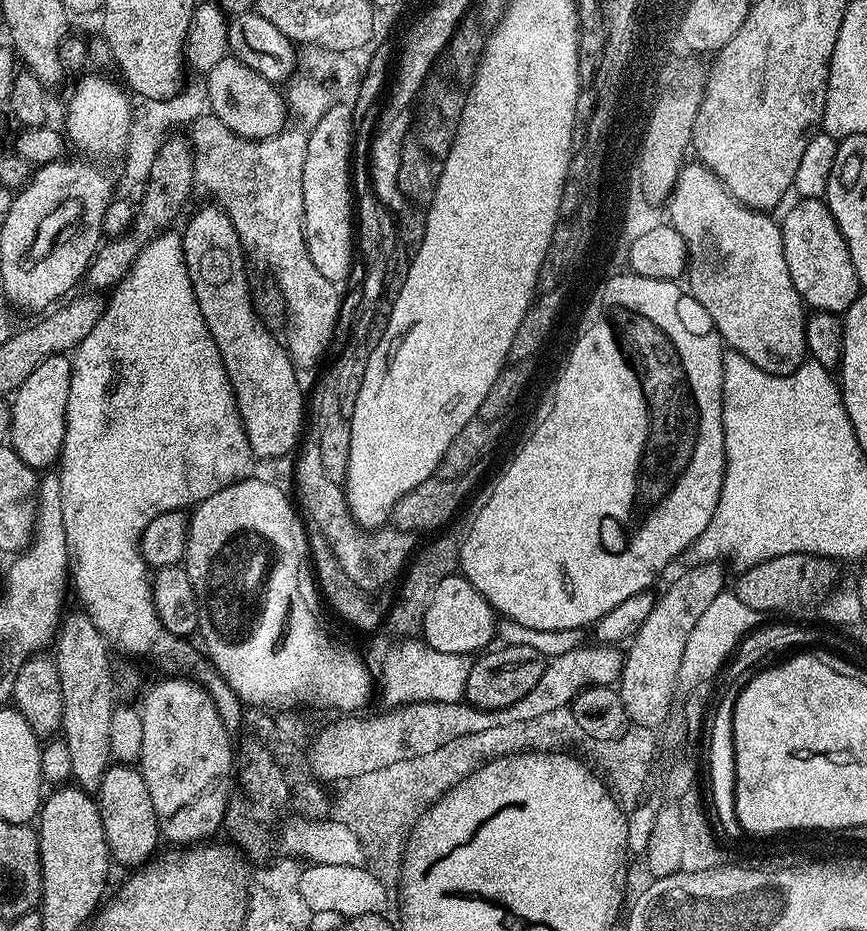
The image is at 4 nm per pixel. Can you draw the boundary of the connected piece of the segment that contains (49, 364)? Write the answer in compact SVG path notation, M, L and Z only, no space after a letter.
M61 354L58 356L51 356L40 363L35 370L26 378L26 382L22 382L22 386L16 389L14 399L11 407L11 433L10 433L10 447L16 451L18 458L22 458L22 462L26 462L34 470L48 470L53 467L60 459L60 451L64 445L64 431L66 430L66 406L70 398L70 378L72 377L72 361L67 355Z

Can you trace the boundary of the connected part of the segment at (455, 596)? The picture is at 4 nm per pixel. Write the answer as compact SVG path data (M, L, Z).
M453 574L442 578L438 586L434 586L434 594L430 598L430 606L426 606L426 618L422 639L433 653L441 652L444 656L468 656L480 654L493 643L498 632L498 616L491 604L480 591L462 574Z

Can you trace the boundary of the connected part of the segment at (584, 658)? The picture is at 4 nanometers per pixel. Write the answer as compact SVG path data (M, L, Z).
M578 646L571 648L565 654L551 657L544 666L542 677L538 678L537 685L534 686L526 697L520 698L518 702L512 703L508 707L504 707L504 716L508 716L508 723L515 724L517 721L531 719L539 714L556 710L559 707L571 705L573 697L577 695L583 688L588 688L590 685L615 685L620 678L621 666L623 664L623 653L614 646L595 646L596 648L584 648Z

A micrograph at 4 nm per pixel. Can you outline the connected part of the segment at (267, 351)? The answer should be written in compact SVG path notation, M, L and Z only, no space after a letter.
M208 202L205 208L193 214L192 221L182 228L180 241L190 282L194 286L194 298L198 298L202 318L222 354L252 455L259 459L261 456L265 462L287 457L302 436L306 392L304 394L300 389L292 357L268 333L252 305L248 272L244 269L246 249L230 218L215 202Z

